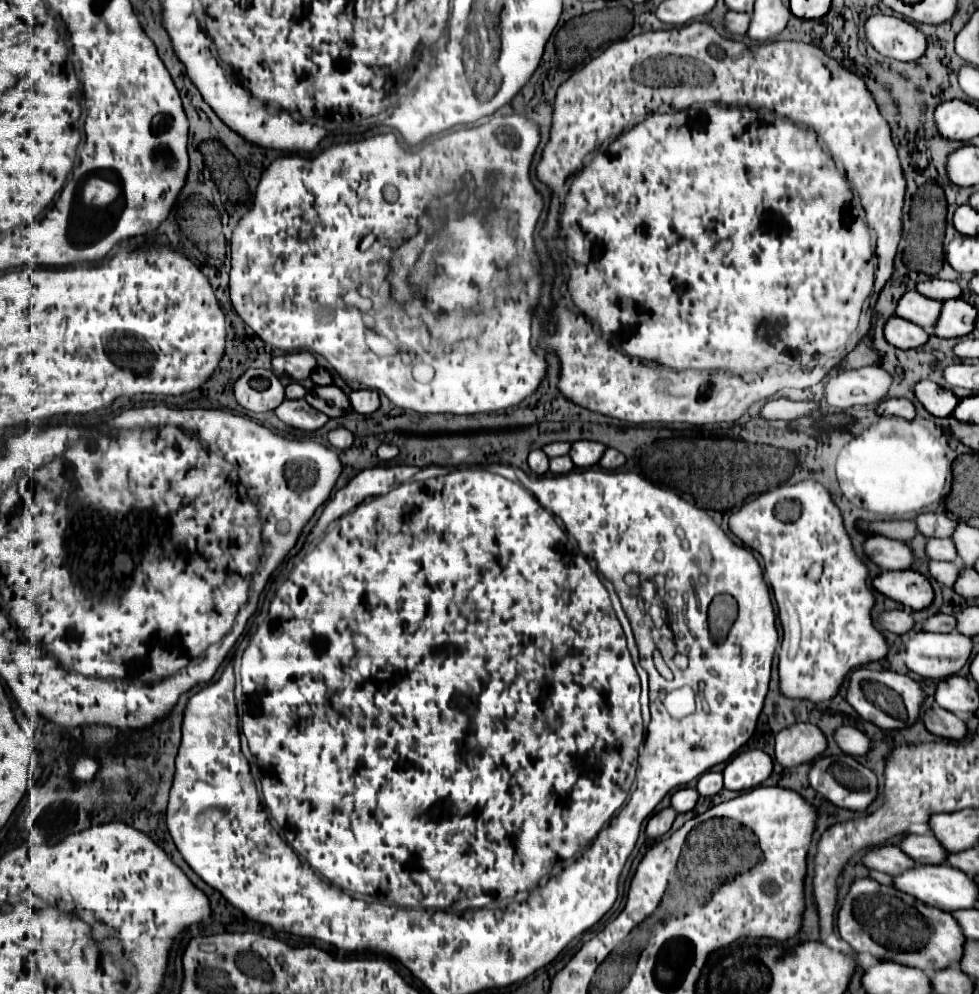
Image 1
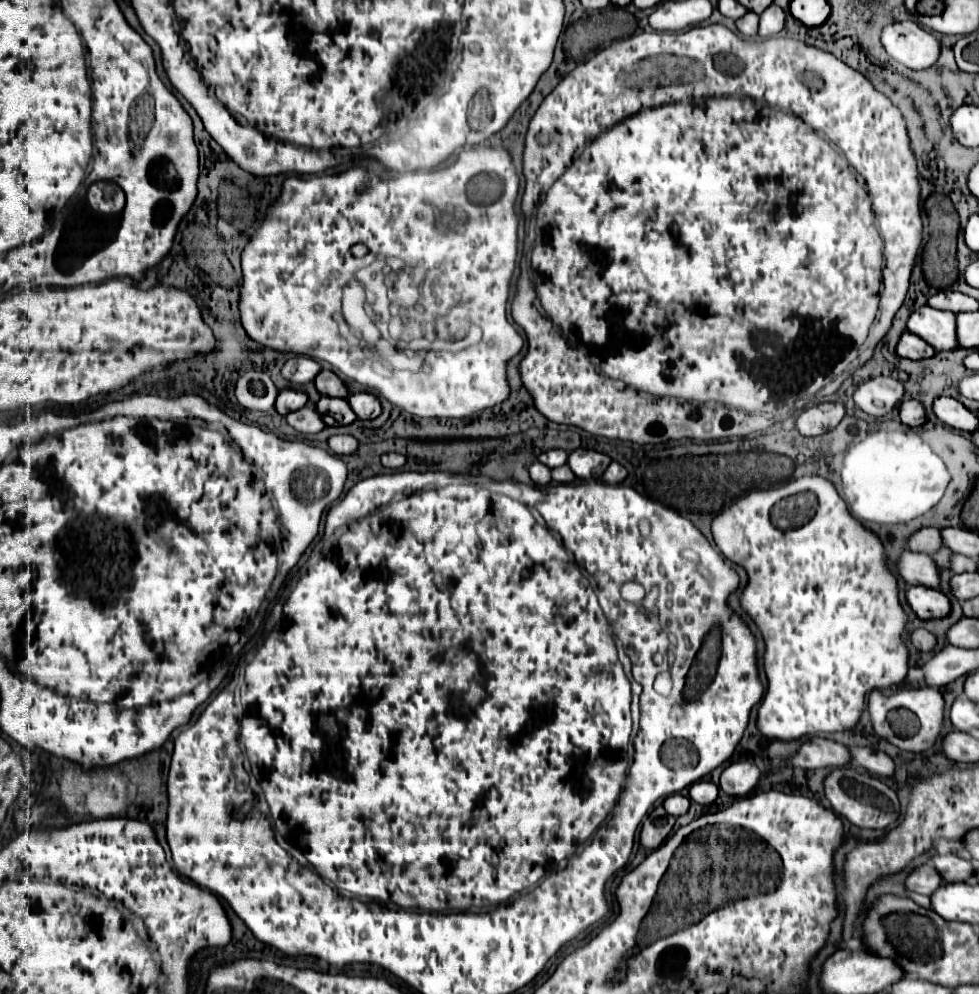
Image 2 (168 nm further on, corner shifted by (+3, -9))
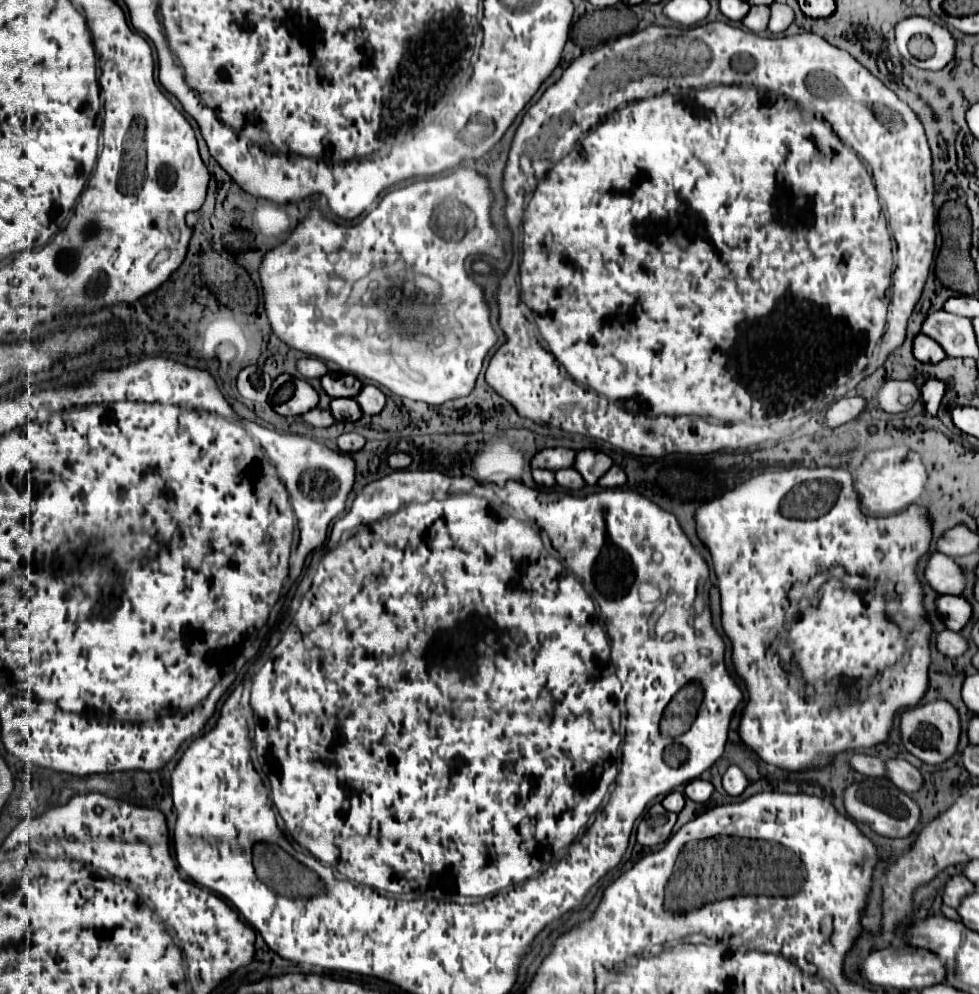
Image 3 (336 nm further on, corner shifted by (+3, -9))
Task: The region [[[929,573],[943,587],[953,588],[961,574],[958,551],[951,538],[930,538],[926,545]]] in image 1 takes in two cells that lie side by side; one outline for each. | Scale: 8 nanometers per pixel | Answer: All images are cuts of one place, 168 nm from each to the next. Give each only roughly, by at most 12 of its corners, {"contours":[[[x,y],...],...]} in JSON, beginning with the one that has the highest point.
{"contours":[[[951,538],[928,539],[926,554],[931,560],[959,559]],[[929,559],[929,573],[943,587],[953,588],[960,561]]]}

